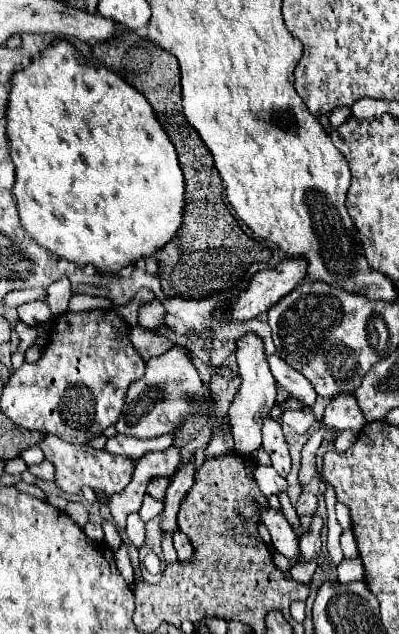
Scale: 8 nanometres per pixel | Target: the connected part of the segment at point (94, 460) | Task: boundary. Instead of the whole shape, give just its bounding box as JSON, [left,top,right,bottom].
[38,435,134,497]

